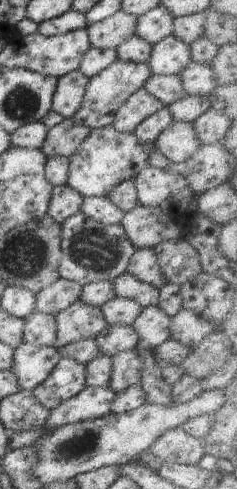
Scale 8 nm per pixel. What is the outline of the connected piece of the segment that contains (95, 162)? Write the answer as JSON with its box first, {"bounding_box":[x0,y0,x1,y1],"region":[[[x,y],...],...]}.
{"bounding_box":[68,125,155,198],"region":[[[112,125],[91,132],[69,158],[68,182],[83,198],[107,197],[120,182],[133,180],[148,167],[148,152],[155,144],[140,142],[134,133],[122,133]]]}

